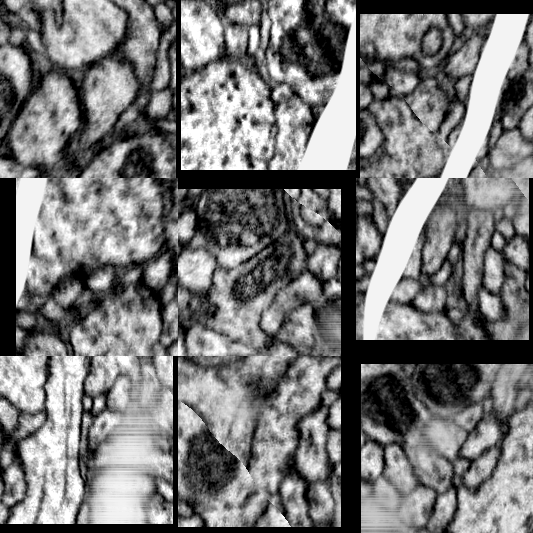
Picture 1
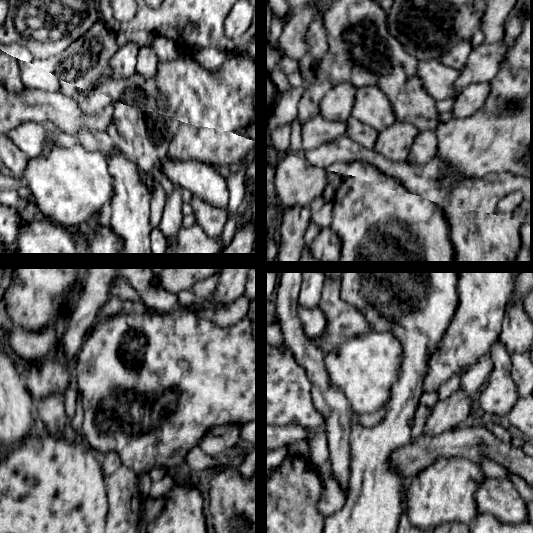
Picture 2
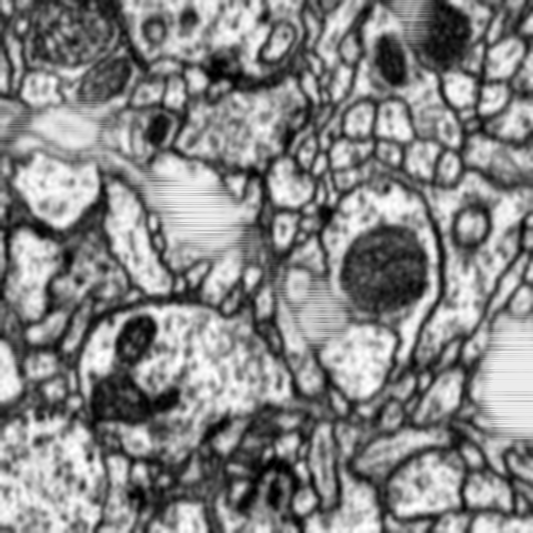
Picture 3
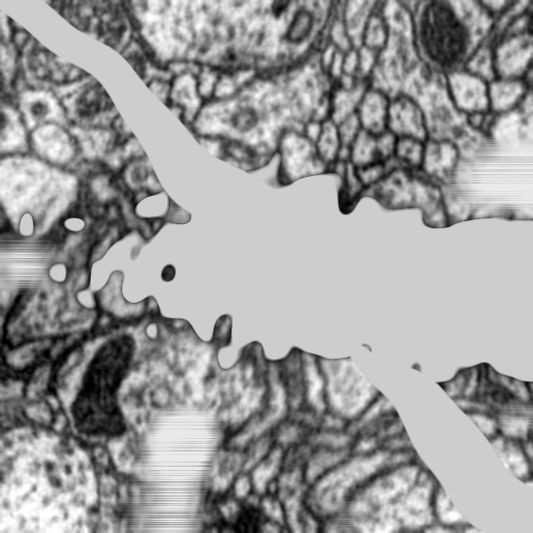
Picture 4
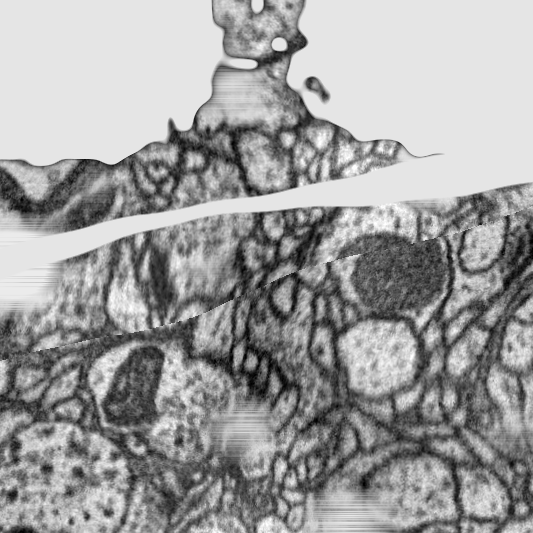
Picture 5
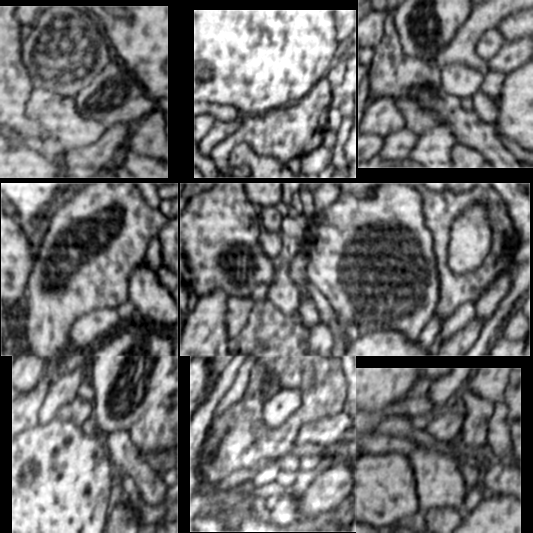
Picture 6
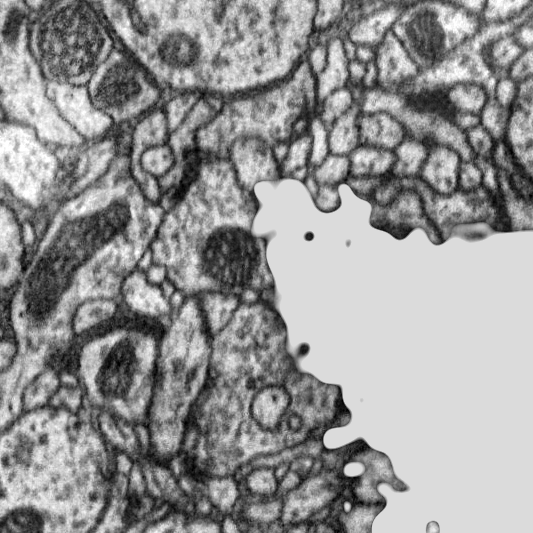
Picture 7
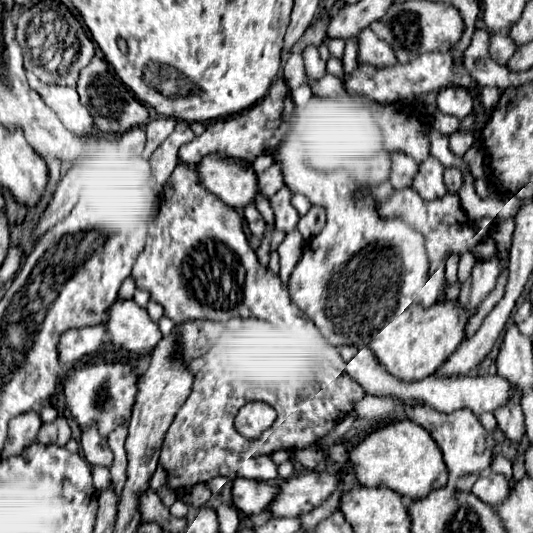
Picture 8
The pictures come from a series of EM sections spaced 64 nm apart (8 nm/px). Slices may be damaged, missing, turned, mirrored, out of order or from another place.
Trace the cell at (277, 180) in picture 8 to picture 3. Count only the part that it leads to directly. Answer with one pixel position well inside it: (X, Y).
(389, 68)

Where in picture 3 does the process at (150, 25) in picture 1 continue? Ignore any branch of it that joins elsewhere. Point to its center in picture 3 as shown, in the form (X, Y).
(126, 224)

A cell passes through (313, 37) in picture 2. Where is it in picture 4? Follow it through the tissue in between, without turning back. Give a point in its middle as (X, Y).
(376, 37)

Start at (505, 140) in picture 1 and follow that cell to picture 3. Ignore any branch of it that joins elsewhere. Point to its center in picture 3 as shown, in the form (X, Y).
(345, 153)

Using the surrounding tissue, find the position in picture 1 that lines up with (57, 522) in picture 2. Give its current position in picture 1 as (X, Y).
(235, 130)

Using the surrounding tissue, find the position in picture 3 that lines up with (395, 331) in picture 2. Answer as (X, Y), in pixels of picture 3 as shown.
(382, 319)

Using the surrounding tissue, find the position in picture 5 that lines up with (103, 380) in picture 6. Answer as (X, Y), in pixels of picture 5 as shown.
(99, 388)

